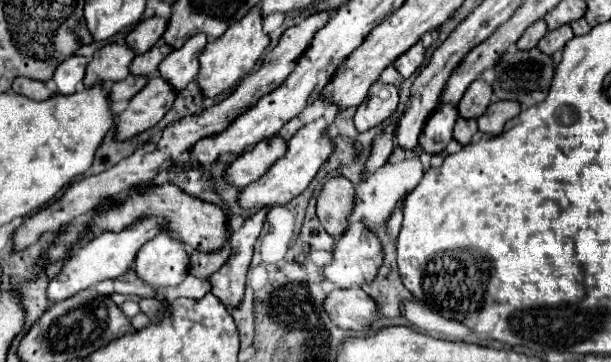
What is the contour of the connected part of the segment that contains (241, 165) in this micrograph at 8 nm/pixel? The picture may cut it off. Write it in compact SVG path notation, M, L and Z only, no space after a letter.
M272 136L266 140L260 140L256 146L252 146L248 152L240 154L226 170L226 180L236 186L244 188L252 182L256 182L260 176L268 172L268 168L284 156L288 150L286 140L280 136Z

